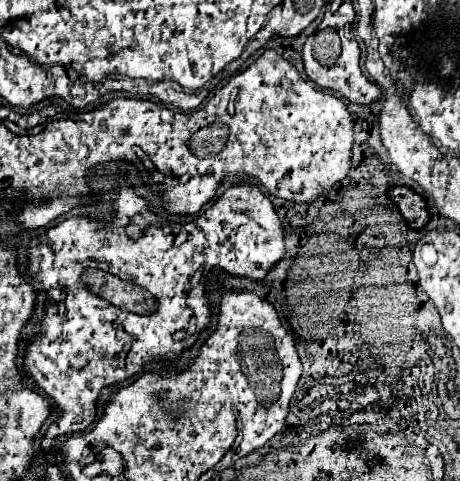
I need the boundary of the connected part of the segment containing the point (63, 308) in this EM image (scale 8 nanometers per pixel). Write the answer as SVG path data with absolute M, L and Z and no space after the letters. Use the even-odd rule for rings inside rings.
M126 179L118 181L118 187L112 189L112 195L114 199L110 201L110 207L114 217L110 221L92 219L88 215L68 217L46 229L46 243L30 243L28 247L28 273L36 283L44 285L48 301L44 305L46 311L44 319L40 321L40 331L28 339L24 371L30 373L36 387L42 389L42 393L46 393L46 397L50 397L60 411L58 419L48 427L46 437L58 435L56 429L70 429L70 433L84 431L96 417L96 399L102 387L140 373L144 361L148 363L156 357L174 359L186 345L176 341L172 335L176 331L188 331L192 315L200 329L208 325L210 307L208 299L204 297L204 283L196 285L194 293L188 283L196 271L210 273L212 269L222 269L230 275L244 275L260 281L264 279L266 271L284 257L280 219L270 199L258 189L256 183L238 183L228 187L220 199L216 199L216 203L204 211L204 215L198 215L190 223L182 223L178 247L176 233L164 233L162 223L154 223L164 219L150 209L148 201L140 197L132 185L126 185ZM140 219L146 221L146 227L142 229ZM124 295L134 297L126 299ZM148 295L154 299L152 311L148 309ZM124 305L138 305L138 313Z

